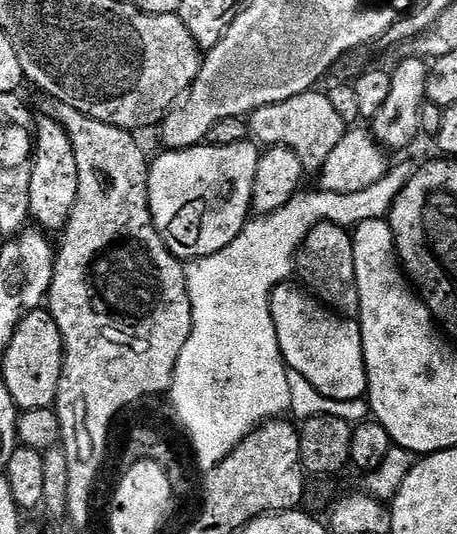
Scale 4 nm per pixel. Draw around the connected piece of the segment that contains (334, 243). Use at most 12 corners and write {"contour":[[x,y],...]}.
{"contour":[[315,224],[297,276],[320,304],[358,317],[348,229]]}

